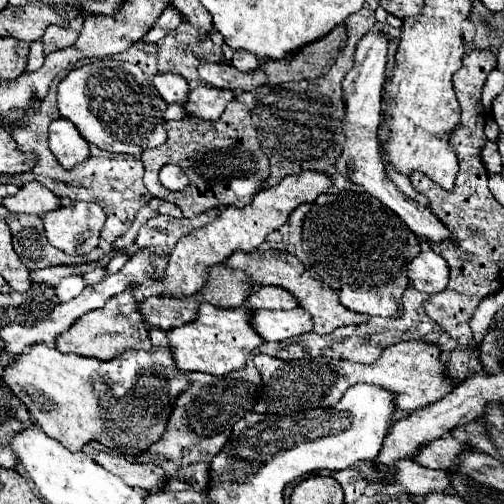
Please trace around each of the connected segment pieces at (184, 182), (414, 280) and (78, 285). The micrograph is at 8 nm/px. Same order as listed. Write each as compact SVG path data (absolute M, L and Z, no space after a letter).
M165 165L161 169L161 183L171 191L183 191L189 187L189 177L177 165Z
M423 245L423 251L419 257L415 257L409 263L409 283L427 295L435 295L445 291L449 283L449 267L447 261L433 253L431 247Z
M69 275L69 277L65 277L55 289L57 289L59 301L65 303L65 301L77 297L85 287L87 287L87 283L85 283L83 275Z

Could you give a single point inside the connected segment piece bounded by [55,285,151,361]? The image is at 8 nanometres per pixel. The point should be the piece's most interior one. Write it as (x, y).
(104, 333)

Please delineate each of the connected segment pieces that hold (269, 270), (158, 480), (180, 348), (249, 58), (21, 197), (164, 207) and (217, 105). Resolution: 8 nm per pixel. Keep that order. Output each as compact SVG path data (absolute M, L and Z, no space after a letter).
M267 249L267 251L253 251L253 253L243 253L243 251L237 251L233 253L233 257L227 259L229 267L233 269L241 269L245 271L253 285L255 287L263 287L263 285L277 285L277 287L283 287L287 291L291 291L299 305L309 311L315 319L315 331L319 335L327 335L331 333L333 329L337 327L343 327L343 325L359 325L359 323L367 323L369 317L367 315L361 315L361 313L353 313L349 309L345 309L341 303L339 303L339 297L337 297L337 291L335 289L329 289L329 285L317 281L305 267L303 263L295 257L295 255L289 255L285 251L279 251L279 249Z
M95 453L93 459L105 467L107 471L119 475L127 485L145 489L145 491L157 491L165 485L167 475L161 467L149 465L149 463L129 463L127 459L121 459L117 455L107 455L107 453Z
M209 303L199 307L199 317L183 327L169 331L169 347L173 349L177 367L181 371L203 371L209 375L227 375L231 371L245 369L247 357L263 345L261 335L249 325L251 307L237 307L237 309L217 309Z
M223 45L223 57L225 57L225 63L229 63L231 67L235 67L239 71L245 71L245 73L259 69L259 61L257 61L255 55L243 53L243 51L235 51L229 45Z
M33 181L33 183L21 185L21 189L15 195L5 197L5 201L1 205L5 209L9 209L11 213L43 215L47 211L61 207L61 199L57 195L53 195L45 185Z
M153 197L147 205L149 205L151 209L155 209L157 213L163 213L163 215L169 215L169 217L181 217L181 215L183 215L177 205L167 203L167 201L159 201L159 199L155 199L155 197Z
M199 85L189 93L189 101L185 105L185 111L189 115L201 117L205 121L217 121L221 113L225 111L227 103L233 99L233 91L229 89L211 89L205 85Z

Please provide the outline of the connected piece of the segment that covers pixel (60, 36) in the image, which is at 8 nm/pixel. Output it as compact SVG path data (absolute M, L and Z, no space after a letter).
M81 15L69 19L69 27L63 29L63 27L57 27L57 25L49 25L45 35L43 35L43 47L45 53L51 53L51 51L59 51L67 45L73 45L77 41L77 35L81 31L81 25L83 25L83 19Z

